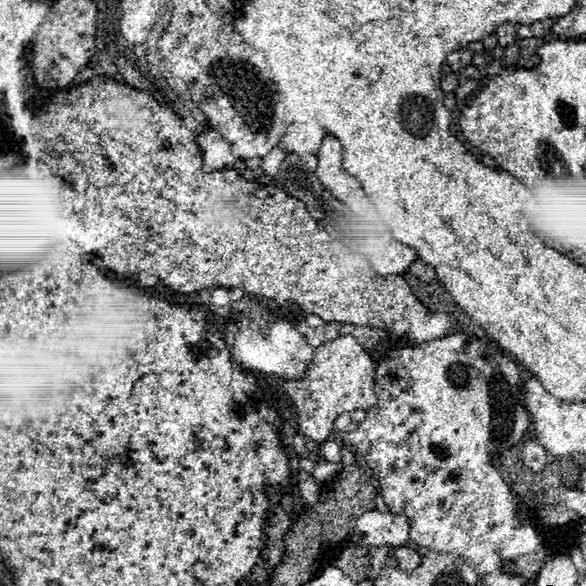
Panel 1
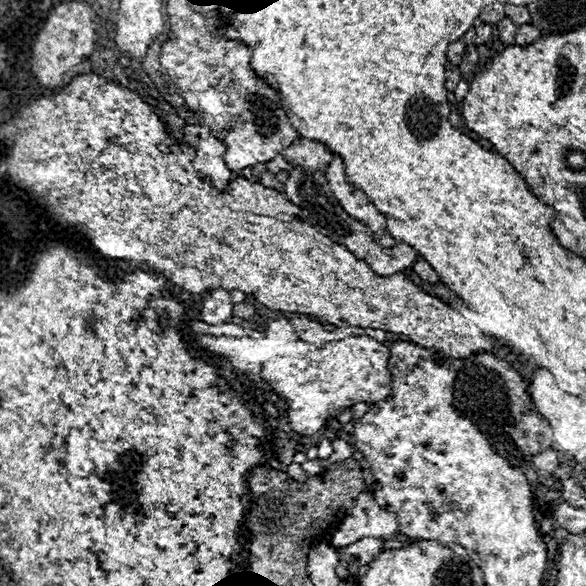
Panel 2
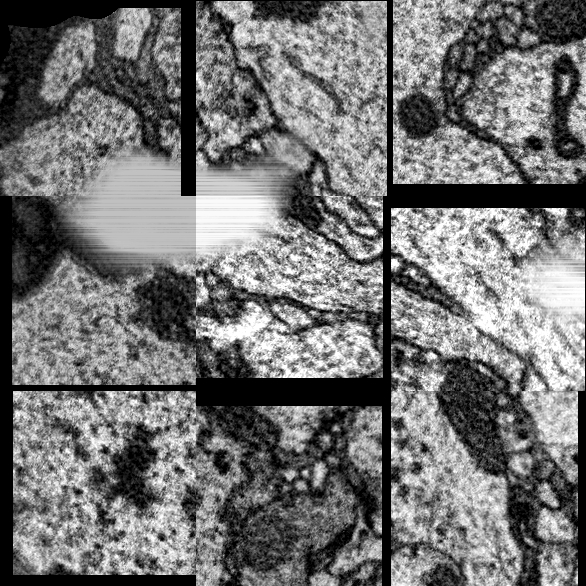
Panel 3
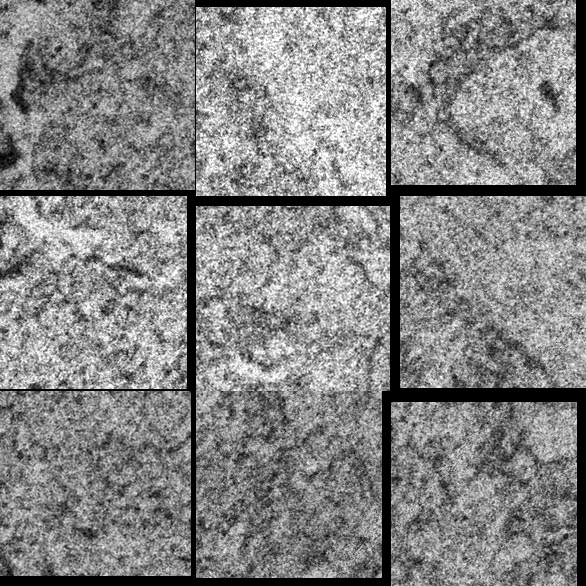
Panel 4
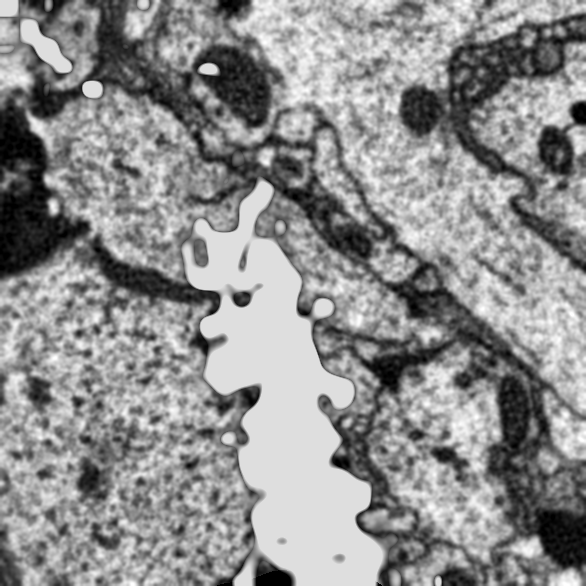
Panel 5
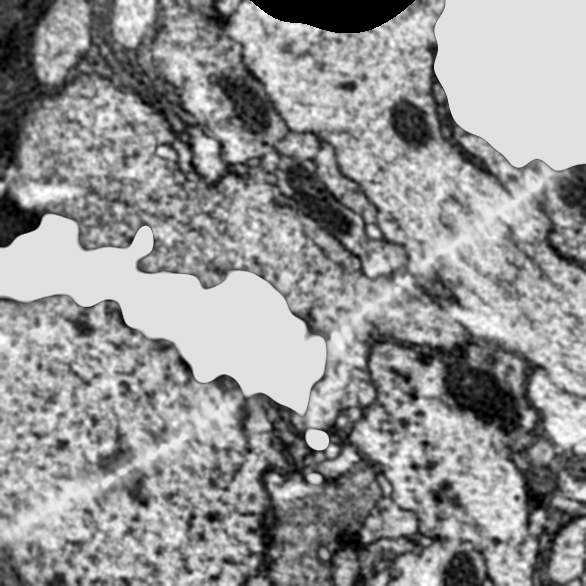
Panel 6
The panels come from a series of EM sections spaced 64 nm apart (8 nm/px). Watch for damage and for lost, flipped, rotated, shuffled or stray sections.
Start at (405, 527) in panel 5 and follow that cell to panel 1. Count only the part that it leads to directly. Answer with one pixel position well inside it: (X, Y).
(377, 529)

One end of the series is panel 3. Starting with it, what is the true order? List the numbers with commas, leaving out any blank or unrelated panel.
3, 2, 6, 4, 1, 5

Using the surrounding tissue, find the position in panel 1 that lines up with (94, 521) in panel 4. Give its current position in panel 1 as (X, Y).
(99, 531)

